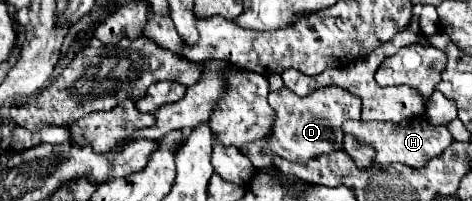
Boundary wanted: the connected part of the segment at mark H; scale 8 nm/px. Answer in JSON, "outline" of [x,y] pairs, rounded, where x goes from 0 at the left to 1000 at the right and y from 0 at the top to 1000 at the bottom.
{"outline":[[[888,582],[854,602],[845,622],[807,612],[807,602],[731,602],[727,652],[739,672],[752,672],[765,711],[790,721],[799,741],[794,801],[803,821],[854,811],[854,821],[867,821],[871,841],[896,841],[896,821],[905,821],[909,791],[930,781],[960,711],[960,682],[947,652],[947,632],[913,632]]]}

